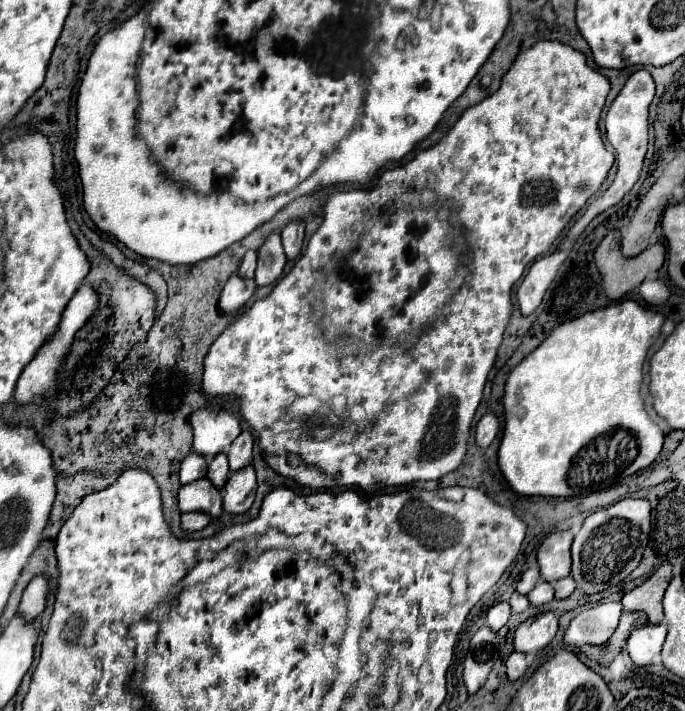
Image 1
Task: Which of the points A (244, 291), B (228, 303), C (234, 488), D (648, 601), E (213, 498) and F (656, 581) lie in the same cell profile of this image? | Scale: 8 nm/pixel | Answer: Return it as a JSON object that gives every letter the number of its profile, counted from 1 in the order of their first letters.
{"A":1,"B":1,"C":2,"D":3,"E":4,"F":3}

